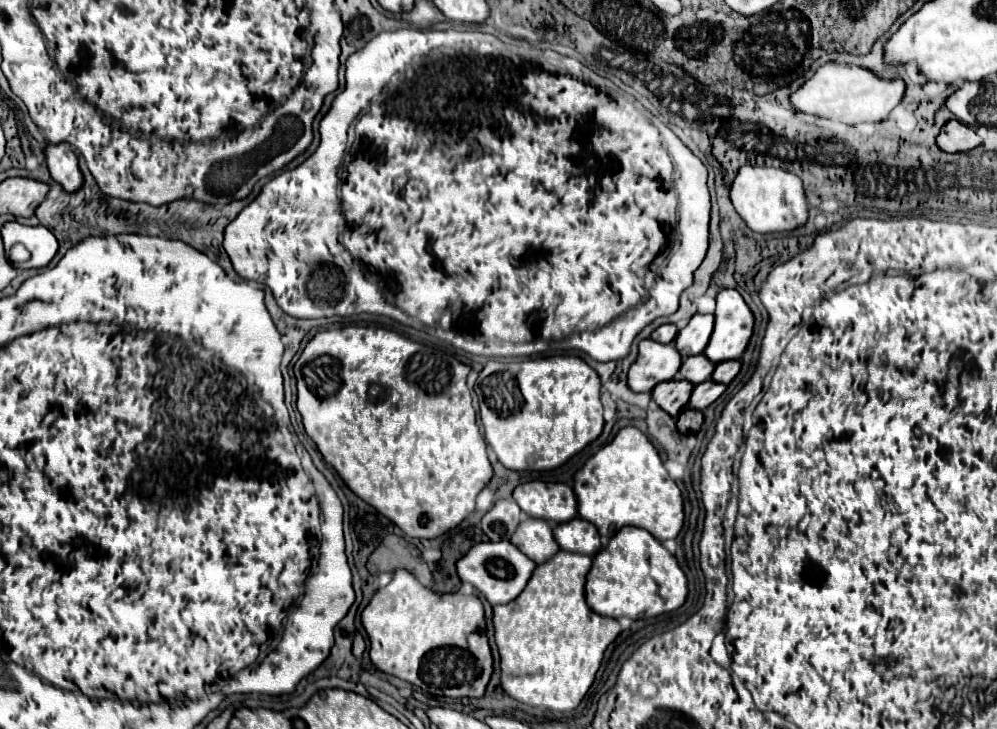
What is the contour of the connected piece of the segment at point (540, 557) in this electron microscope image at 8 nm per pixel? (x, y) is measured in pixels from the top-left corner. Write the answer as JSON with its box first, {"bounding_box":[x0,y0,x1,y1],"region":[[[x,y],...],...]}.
{"bounding_box":[509,518,559,564],"region":[[[527,518],[523,520],[513,536],[509,538],[511,544],[515,544],[527,558],[531,558],[535,564],[545,562],[549,556],[559,552],[559,546],[553,538],[553,528],[549,522],[539,518]]]}

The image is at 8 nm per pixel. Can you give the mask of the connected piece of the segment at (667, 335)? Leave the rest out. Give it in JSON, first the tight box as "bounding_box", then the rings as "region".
{"bounding_box":[651,324,677,344],"region":[[[661,324],[651,334],[651,338],[661,342],[661,344],[671,344],[675,340],[675,336],[677,336],[677,326],[675,324]]]}

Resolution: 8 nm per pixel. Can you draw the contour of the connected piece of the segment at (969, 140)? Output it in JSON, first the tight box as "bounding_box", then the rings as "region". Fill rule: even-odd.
{"bounding_box":[937,120,981,152],"region":[[[949,120],[937,136],[937,146],[943,152],[967,152],[977,148],[979,144],[981,144],[981,138],[959,120]]]}

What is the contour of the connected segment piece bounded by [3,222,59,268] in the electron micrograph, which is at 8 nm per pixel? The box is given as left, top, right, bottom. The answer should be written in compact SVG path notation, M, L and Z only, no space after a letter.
M5 222L3 242L21 242L31 252L31 260L23 264L23 268L45 268L59 248L55 236L47 228L31 228L19 222Z

